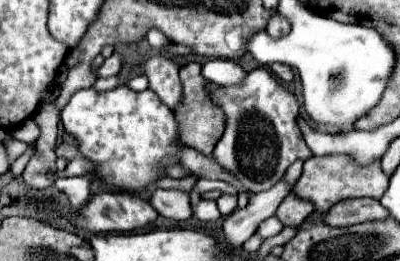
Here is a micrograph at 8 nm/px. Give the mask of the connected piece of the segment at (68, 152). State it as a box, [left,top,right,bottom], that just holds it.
[57,133,77,161]

